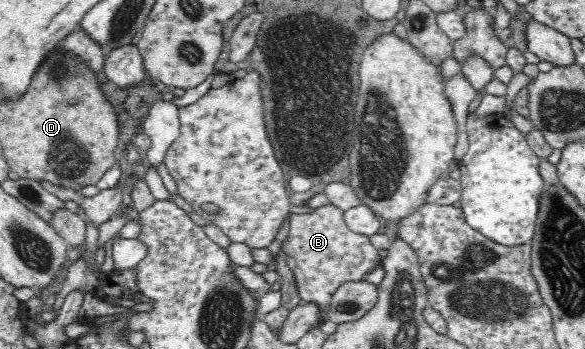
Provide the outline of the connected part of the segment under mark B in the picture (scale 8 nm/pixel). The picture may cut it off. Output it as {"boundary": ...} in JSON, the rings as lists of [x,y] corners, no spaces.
{"boundary":[[[333,204],[313,212],[291,214],[289,233],[281,247],[287,254],[302,303],[314,302],[321,312],[331,306],[334,292],[343,283],[360,281],[381,261],[370,237],[353,232],[344,221],[344,212]]]}

